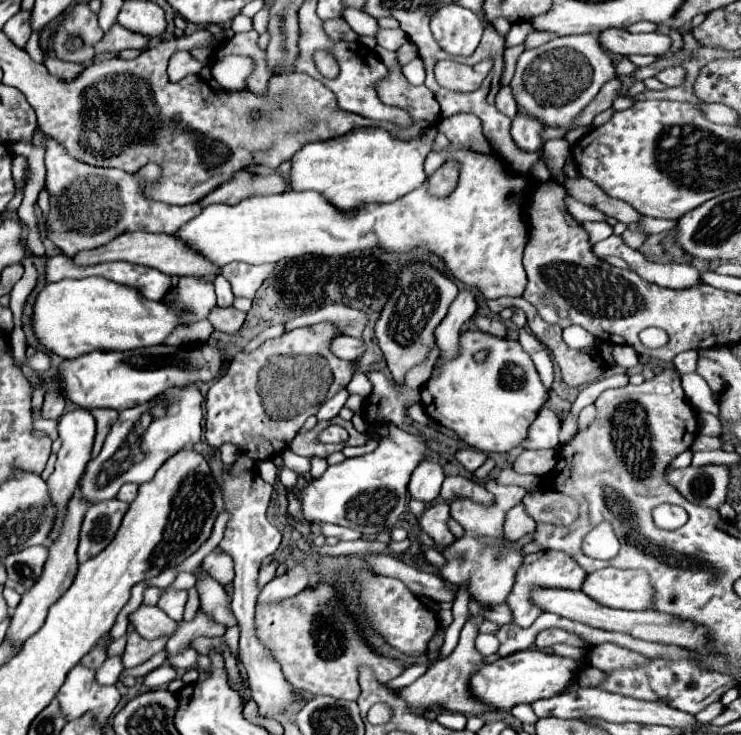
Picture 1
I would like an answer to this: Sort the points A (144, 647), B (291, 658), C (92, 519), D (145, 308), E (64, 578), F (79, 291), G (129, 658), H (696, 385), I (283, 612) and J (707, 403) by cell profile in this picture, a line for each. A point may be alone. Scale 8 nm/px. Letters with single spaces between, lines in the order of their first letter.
A G
B I
C
D F
E
H J

